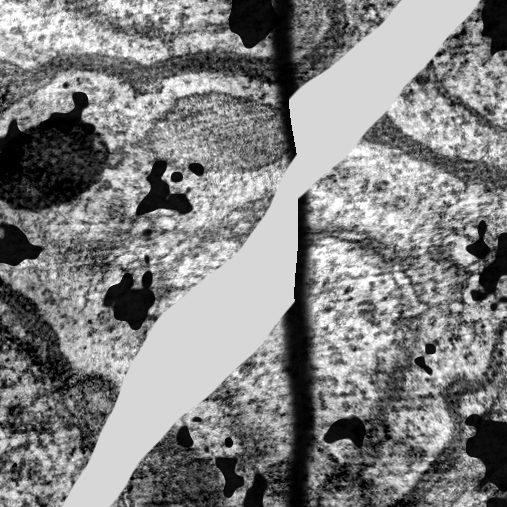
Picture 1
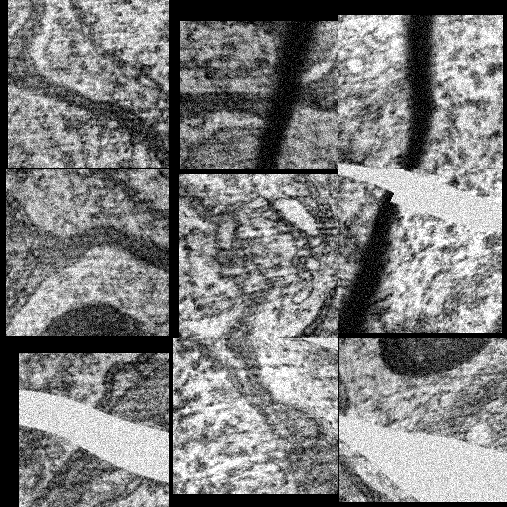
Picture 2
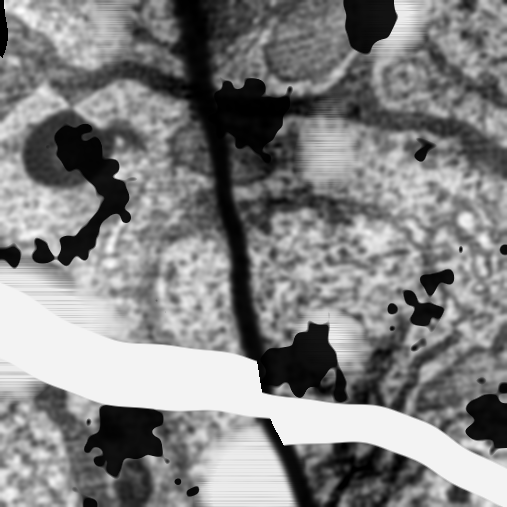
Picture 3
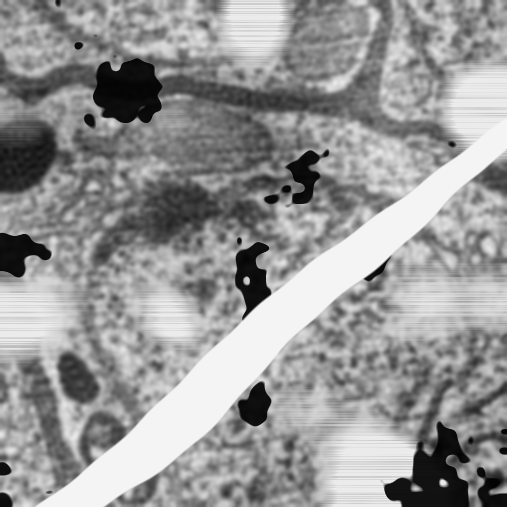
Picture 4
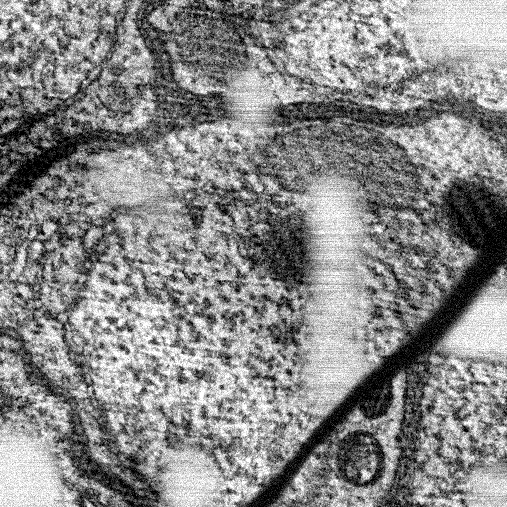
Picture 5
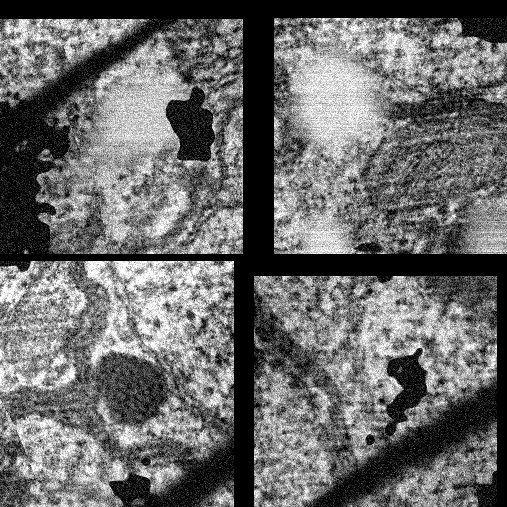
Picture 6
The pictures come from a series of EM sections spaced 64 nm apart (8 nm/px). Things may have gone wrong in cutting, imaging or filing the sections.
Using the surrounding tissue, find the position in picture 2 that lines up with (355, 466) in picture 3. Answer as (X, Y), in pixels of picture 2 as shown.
(52, 478)

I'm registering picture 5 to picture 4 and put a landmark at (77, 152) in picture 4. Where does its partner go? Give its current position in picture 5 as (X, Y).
(409, 204)

